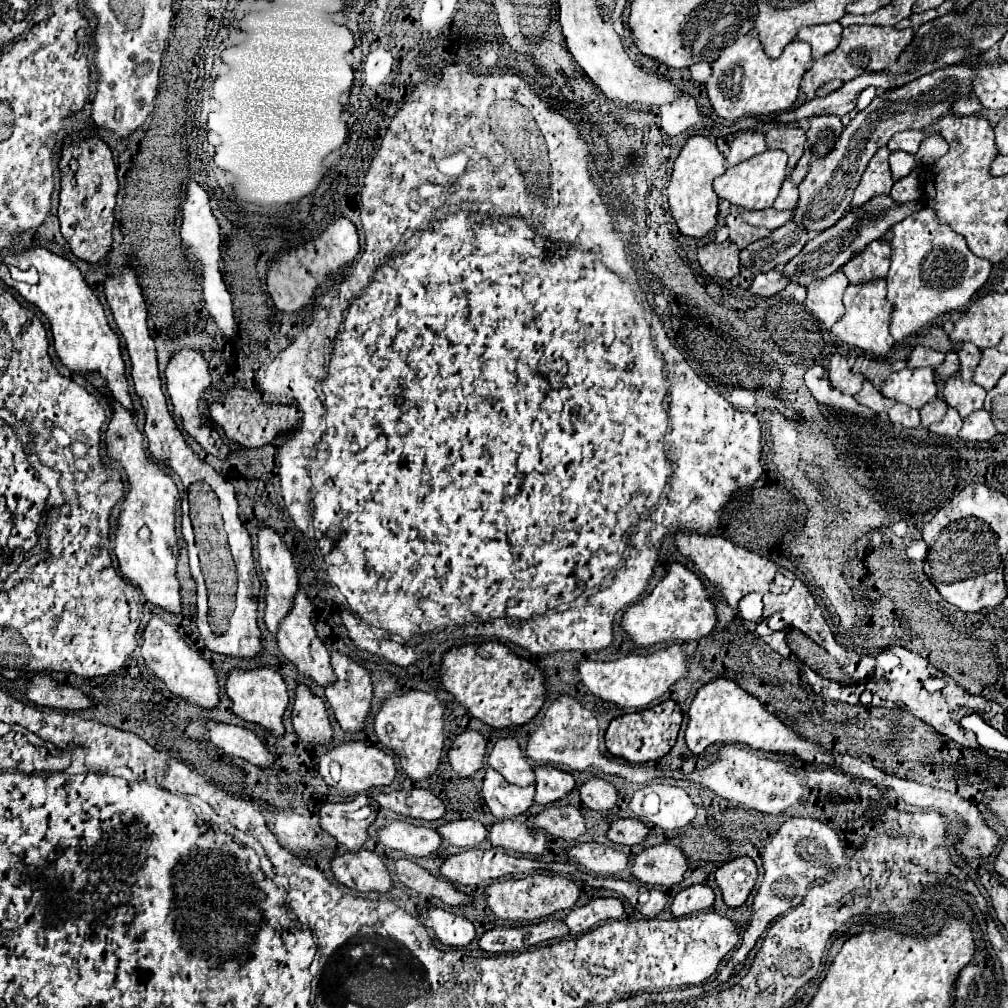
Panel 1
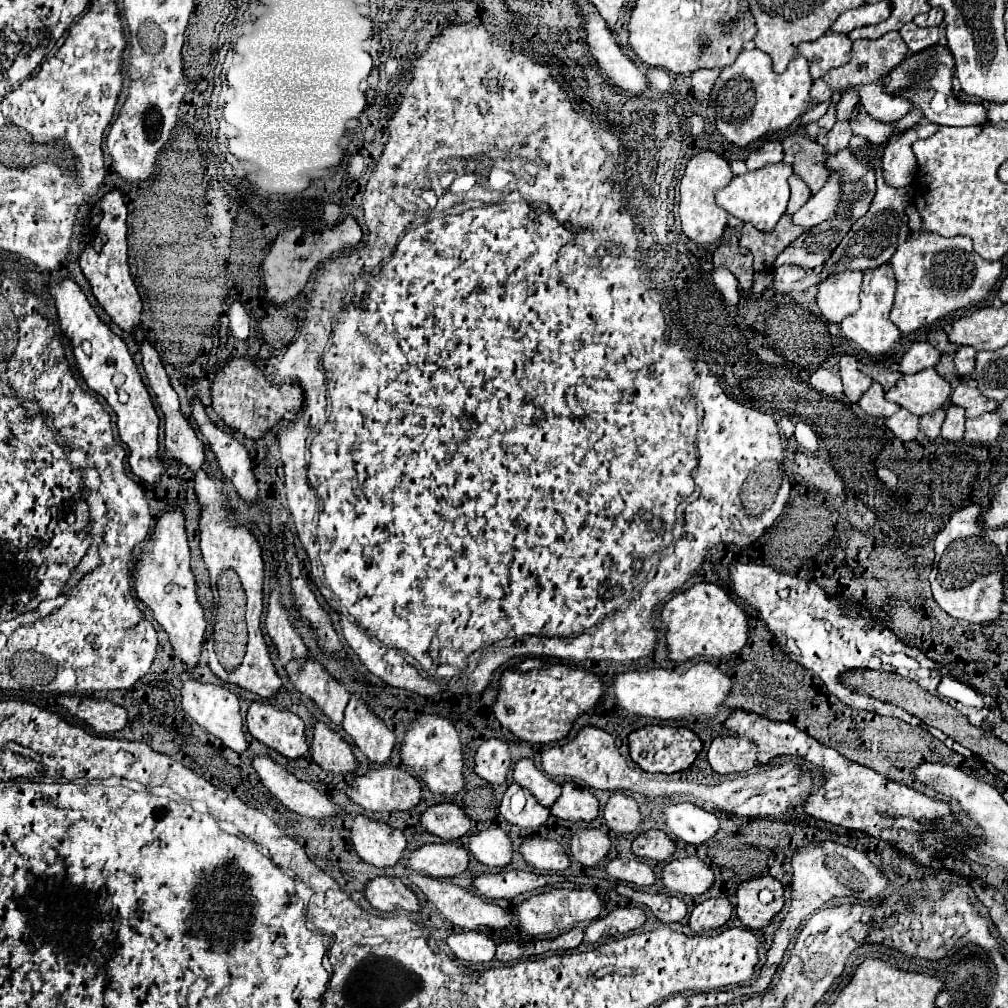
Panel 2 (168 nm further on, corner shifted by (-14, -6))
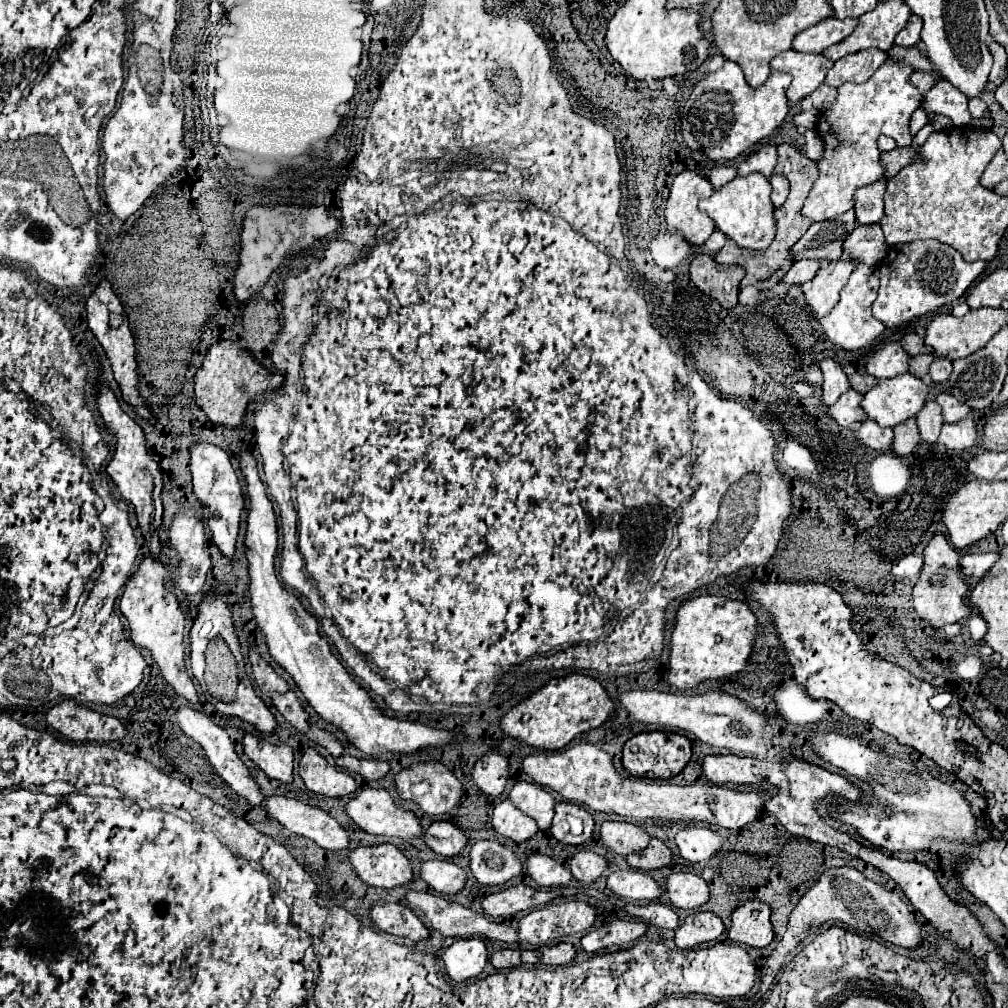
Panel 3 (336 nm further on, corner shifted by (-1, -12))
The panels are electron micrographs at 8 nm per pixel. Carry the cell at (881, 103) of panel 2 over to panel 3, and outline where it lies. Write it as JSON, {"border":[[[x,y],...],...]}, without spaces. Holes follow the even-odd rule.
{"border":[[[888,58],[874,76],[864,84],[844,82],[838,86],[838,96],[832,106],[820,112],[816,132],[824,142],[824,152],[820,156],[818,170],[820,176],[814,182],[810,196],[804,202],[802,214],[812,222],[832,220],[850,208],[854,208],[854,192],[882,178],[886,172],[880,162],[880,150],[876,138],[880,134],[892,136],[898,148],[910,148],[912,136],[908,130],[910,116],[922,104],[922,94],[910,84],[910,74],[914,68],[906,62],[896,62]]]}

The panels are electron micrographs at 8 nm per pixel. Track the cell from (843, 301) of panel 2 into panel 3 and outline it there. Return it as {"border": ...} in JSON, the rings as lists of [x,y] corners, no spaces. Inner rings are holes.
{"border":[[[848,258],[822,262],[814,280],[808,284],[805,294],[806,302],[818,320],[826,316],[830,308],[834,308],[834,304],[838,302],[840,290],[846,286],[846,280],[850,278],[850,272],[854,270],[854,266],[856,262]]]}

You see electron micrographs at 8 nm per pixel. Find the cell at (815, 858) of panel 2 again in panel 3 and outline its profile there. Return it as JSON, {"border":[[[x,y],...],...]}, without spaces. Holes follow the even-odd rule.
{"border":[[[846,866],[844,868],[830,868],[820,876],[820,880],[804,894],[800,904],[792,910],[786,934],[782,936],[782,940],[778,942],[772,956],[762,966],[760,994],[764,994],[768,990],[768,986],[774,982],[778,972],[784,968],[784,960],[802,944],[802,936],[806,942],[812,930],[818,930],[820,926],[824,926],[828,922],[848,924],[850,928],[854,928],[866,936],[868,934],[880,936],[882,940],[886,940],[894,946],[906,948],[906,950],[914,950],[922,944],[920,924],[918,924],[916,916],[908,910],[908,904],[896,892],[892,892],[880,884],[874,884],[872,880],[866,880],[854,868],[846,868]],[[888,930],[894,930],[894,932],[888,932]]]}

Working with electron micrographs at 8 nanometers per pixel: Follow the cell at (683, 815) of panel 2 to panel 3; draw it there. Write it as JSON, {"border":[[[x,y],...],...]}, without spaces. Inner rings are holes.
{"border":[[[684,828],[676,836],[680,856],[688,862],[706,862],[724,846],[722,838],[708,828]]]}

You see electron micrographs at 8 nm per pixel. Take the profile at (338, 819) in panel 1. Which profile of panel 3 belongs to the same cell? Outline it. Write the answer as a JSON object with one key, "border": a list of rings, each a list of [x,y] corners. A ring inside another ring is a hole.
{"border":[[[392,844],[356,848],[350,852],[350,862],[358,876],[374,888],[392,890],[412,882],[410,860]]]}

